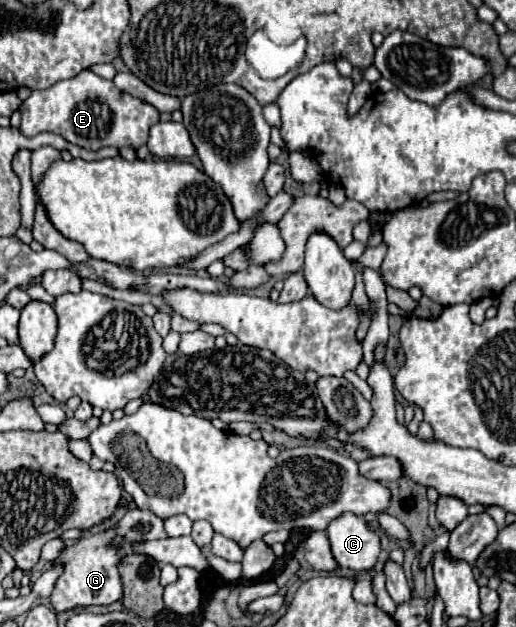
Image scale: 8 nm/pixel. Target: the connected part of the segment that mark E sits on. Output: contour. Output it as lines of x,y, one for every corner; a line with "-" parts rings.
91,69
75,75
67,81
57,81
53,87
43,91
31,91
29,99
19,107
21,127
19,131
25,137
35,137
37,133
51,131
63,135
69,143
97,151
101,147
133,147
139,149
147,143
149,127
159,121
159,111
131,97
125,91
119,91
113,81
107,81
95,75

